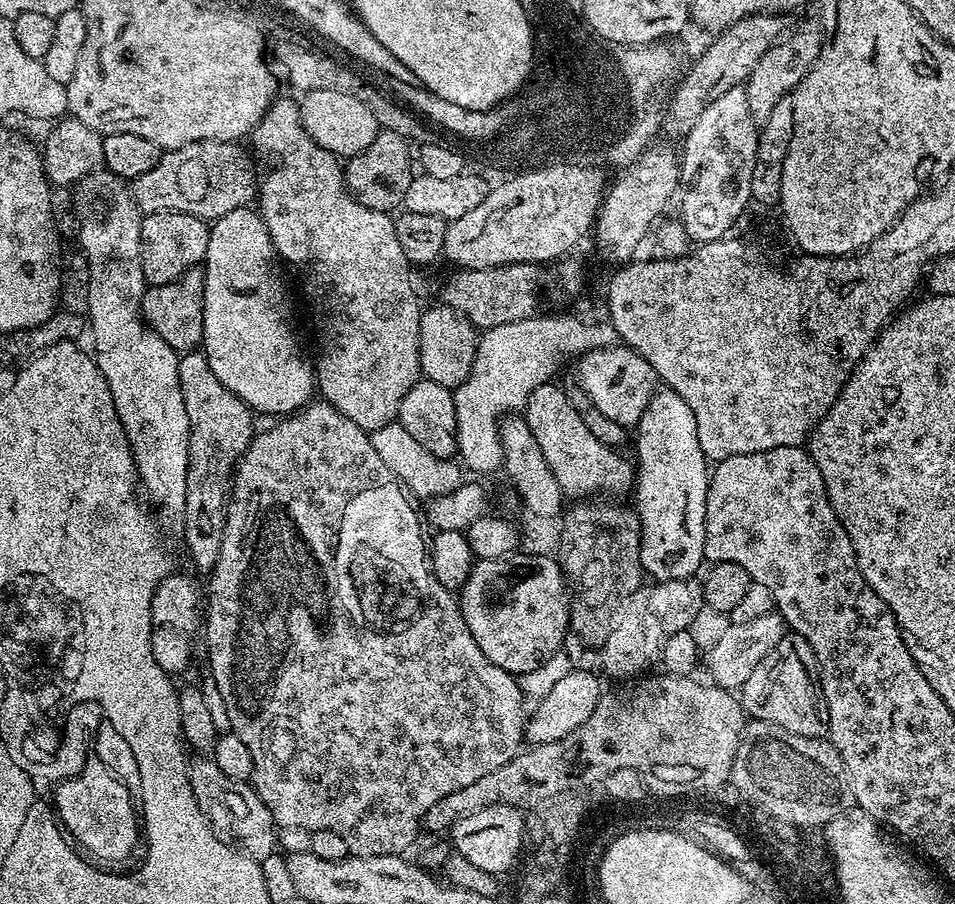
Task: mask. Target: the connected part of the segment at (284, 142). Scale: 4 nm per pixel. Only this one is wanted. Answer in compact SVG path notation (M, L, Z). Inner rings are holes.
M277 98L268 107L268 113L258 122L258 126L252 129L250 141L256 148L261 148L264 152L269 152L276 159L277 168L272 168L268 172L268 177L261 179L258 184L258 211L260 217L264 219L266 230L276 247L276 255L285 265L293 264L296 272L300 275L300 284L304 287L304 296L308 299L308 312L312 315L312 328L316 331L316 360L314 356L314 384L323 399L330 406L334 406L354 426L358 426L363 432L373 433L382 430L387 424L393 423L399 417L402 398L410 394L410 390L422 378L419 362L419 320L422 311L422 304L416 297L416 288L412 285L413 265L408 263L406 254L402 254L402 246L398 242L395 219L387 212L370 210L362 206L353 196L348 195L348 188L344 185L344 170L341 161L330 150L322 150L310 134L302 126L300 117L300 105L294 99L283 100Z

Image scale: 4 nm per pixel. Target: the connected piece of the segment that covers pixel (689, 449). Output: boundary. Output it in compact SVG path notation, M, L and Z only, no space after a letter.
M661 387L650 398L646 410L642 410L642 418L635 424L634 432L634 511L640 519L640 560L643 571L656 582L695 577L701 571L700 564L705 563L706 494L710 475L709 461L702 454L702 446L698 446L698 422L694 422L690 406L686 406L686 402L673 388Z

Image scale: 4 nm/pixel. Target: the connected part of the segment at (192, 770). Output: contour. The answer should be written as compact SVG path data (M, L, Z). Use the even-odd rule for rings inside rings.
M210 758L193 759L188 766L188 777L190 790L194 790L198 806L204 811L204 816L216 837L226 842L226 846L237 848L238 851L261 862L267 861L266 858L272 851L277 851L276 819L270 814L270 810L266 810L266 802L258 798L251 783L226 778L226 774L222 774L222 770L218 770L218 766Z

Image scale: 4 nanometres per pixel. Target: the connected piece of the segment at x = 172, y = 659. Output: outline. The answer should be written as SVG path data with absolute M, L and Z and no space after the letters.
M169 573L151 598L151 653L154 654L154 660L165 673L171 676L178 675L178 672L184 671L192 656L192 642L194 636L199 633L202 626L202 588L188 574Z

